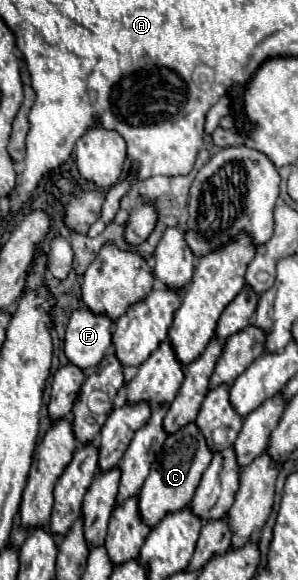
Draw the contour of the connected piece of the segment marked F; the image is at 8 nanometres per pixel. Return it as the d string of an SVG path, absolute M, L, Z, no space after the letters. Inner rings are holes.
M90 308L72 312L64 352L72 364L86 370L96 366L112 344L112 320L106 314L94 314Z

